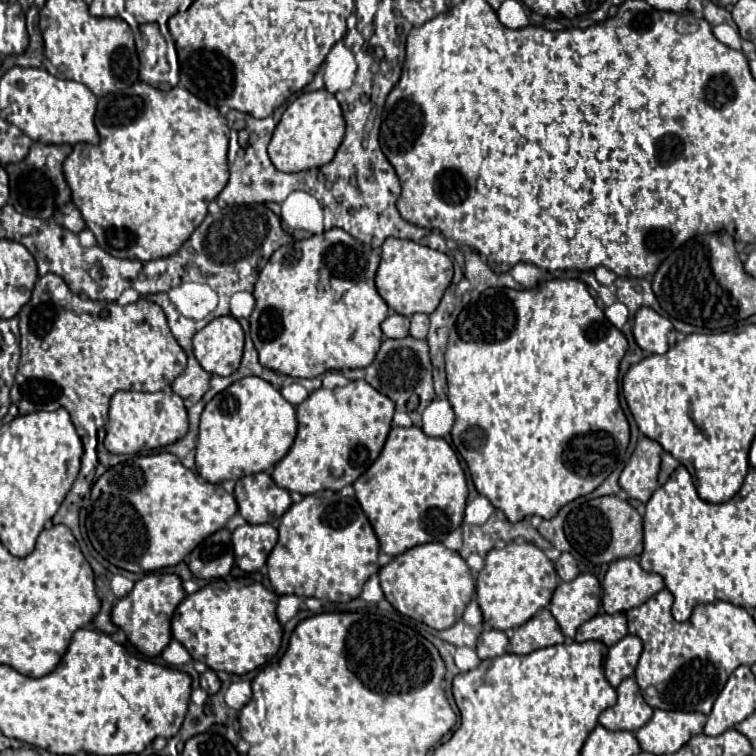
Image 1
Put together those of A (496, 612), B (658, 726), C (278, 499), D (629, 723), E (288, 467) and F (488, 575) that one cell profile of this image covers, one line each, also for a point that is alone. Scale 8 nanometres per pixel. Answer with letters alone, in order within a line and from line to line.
A F
B
C
D
E

